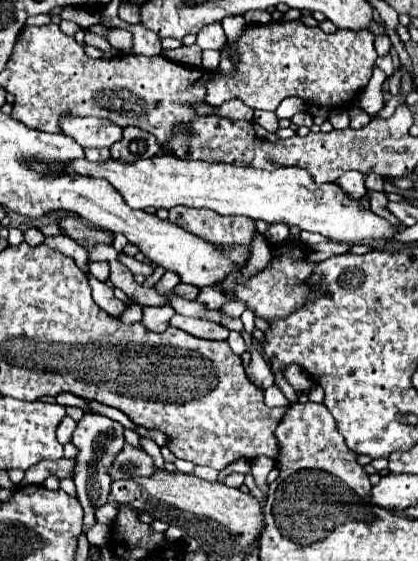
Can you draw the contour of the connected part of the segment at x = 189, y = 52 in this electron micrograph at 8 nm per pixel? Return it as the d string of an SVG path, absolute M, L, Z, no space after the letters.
M197 45L191 47L179 47L173 51L163 51L163 57L181 63L181 65L191 65L191 67L199 67L201 65L201 49Z

